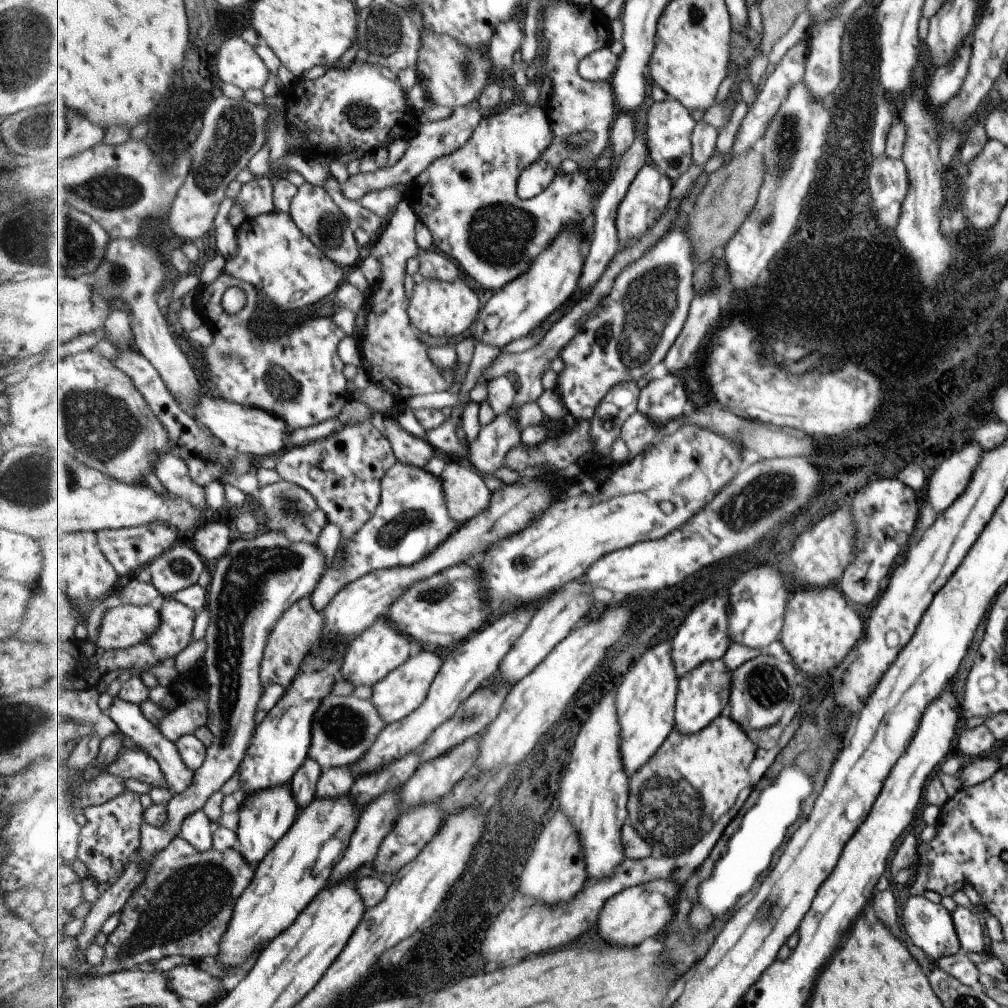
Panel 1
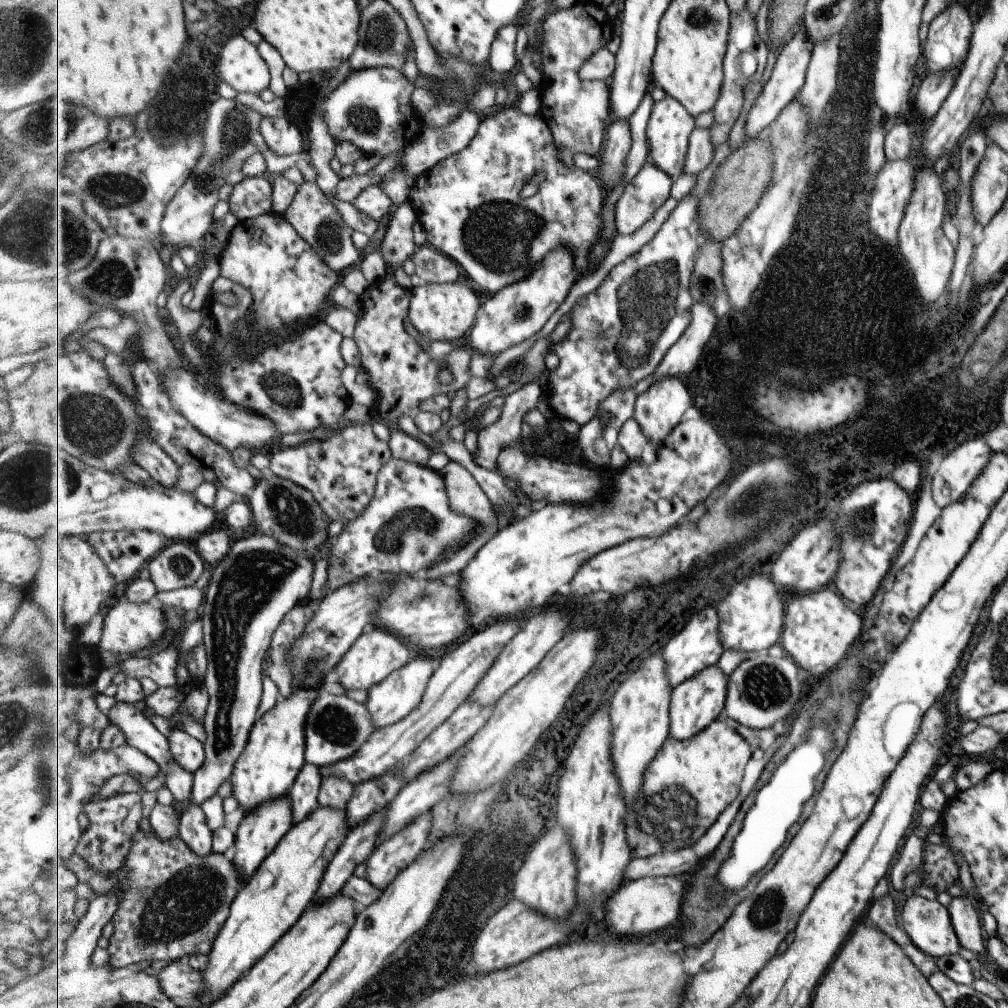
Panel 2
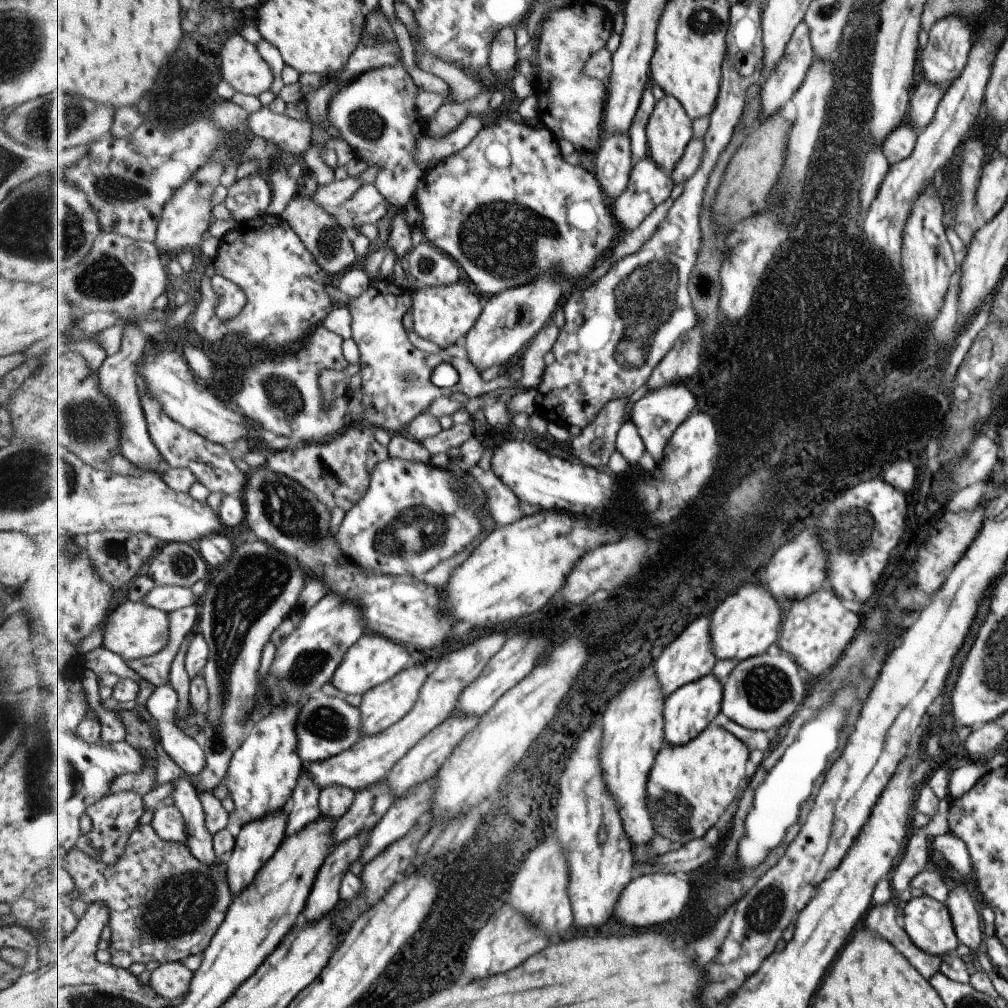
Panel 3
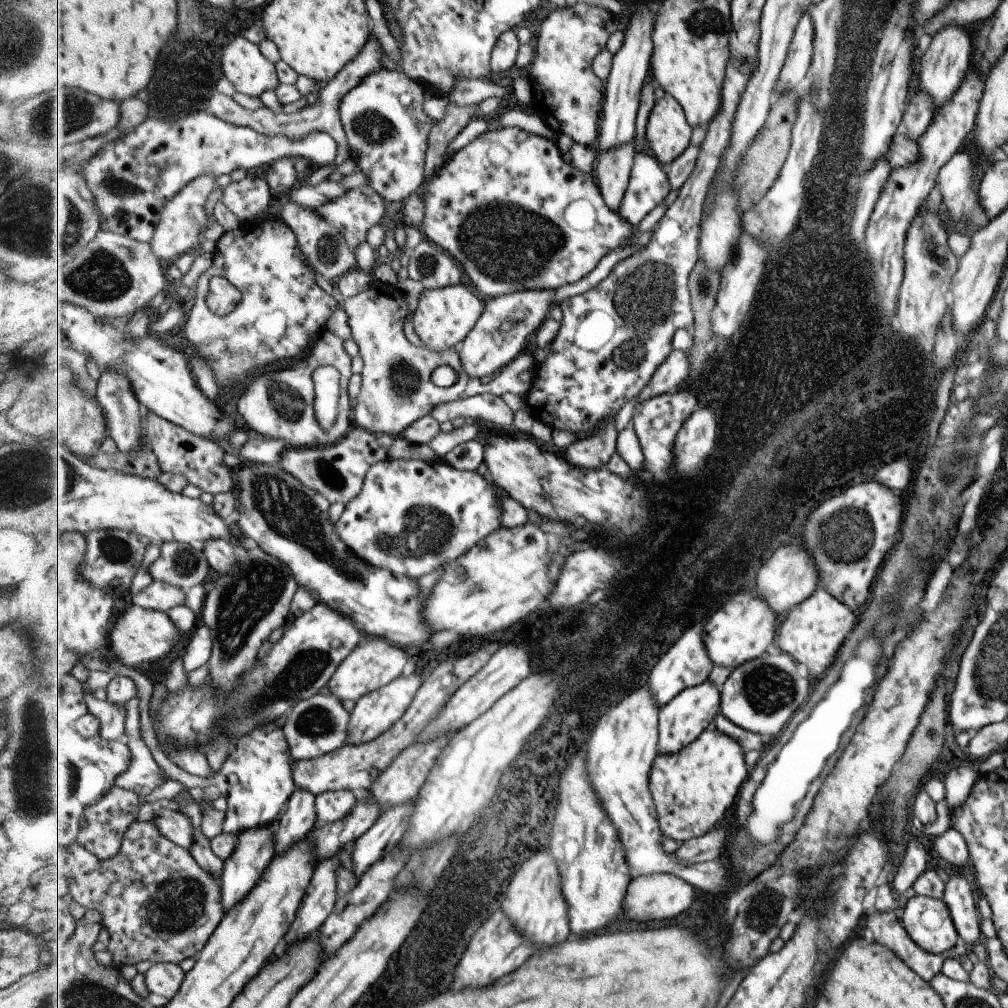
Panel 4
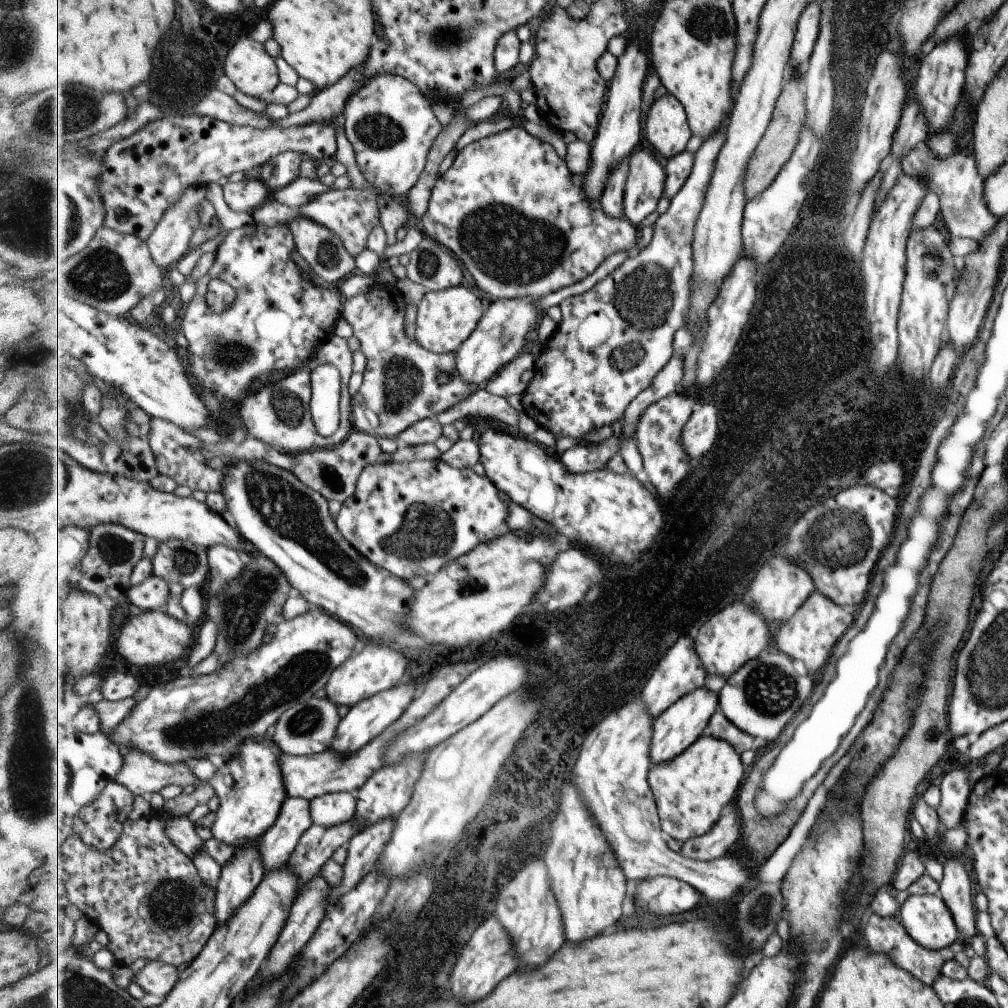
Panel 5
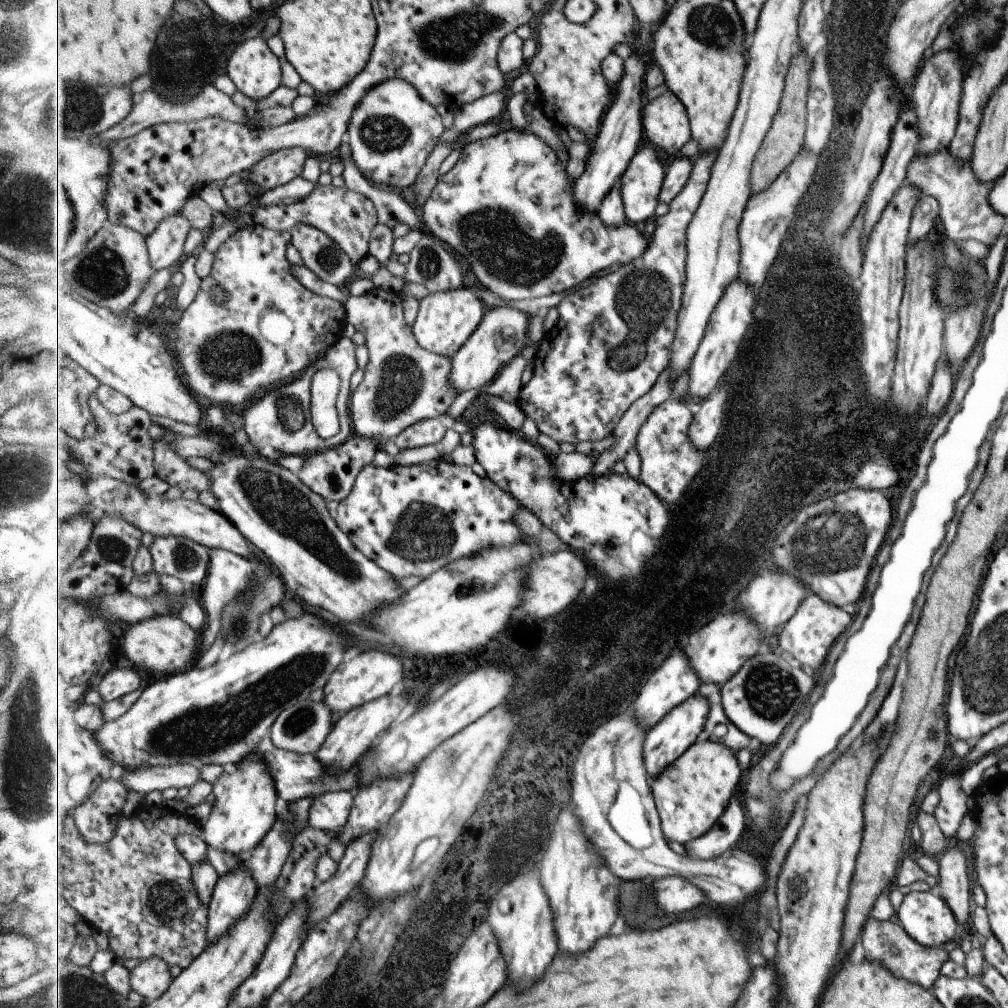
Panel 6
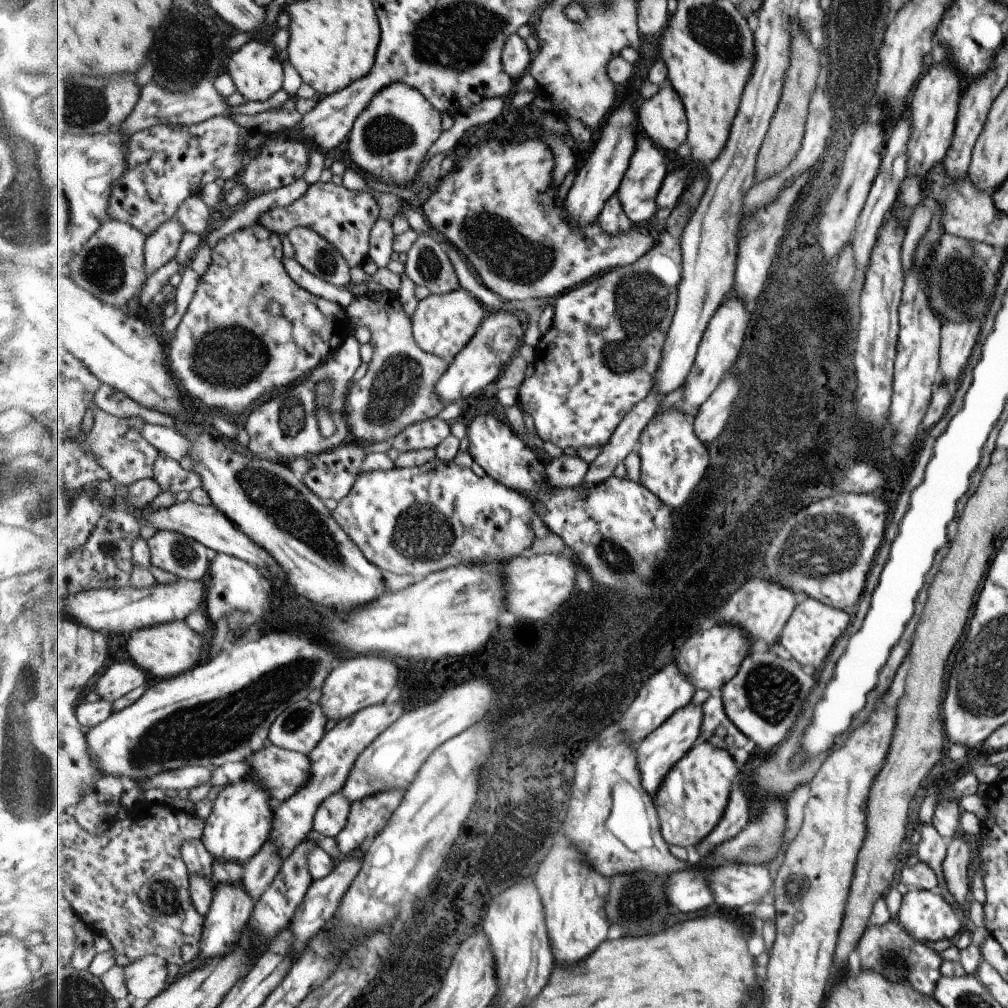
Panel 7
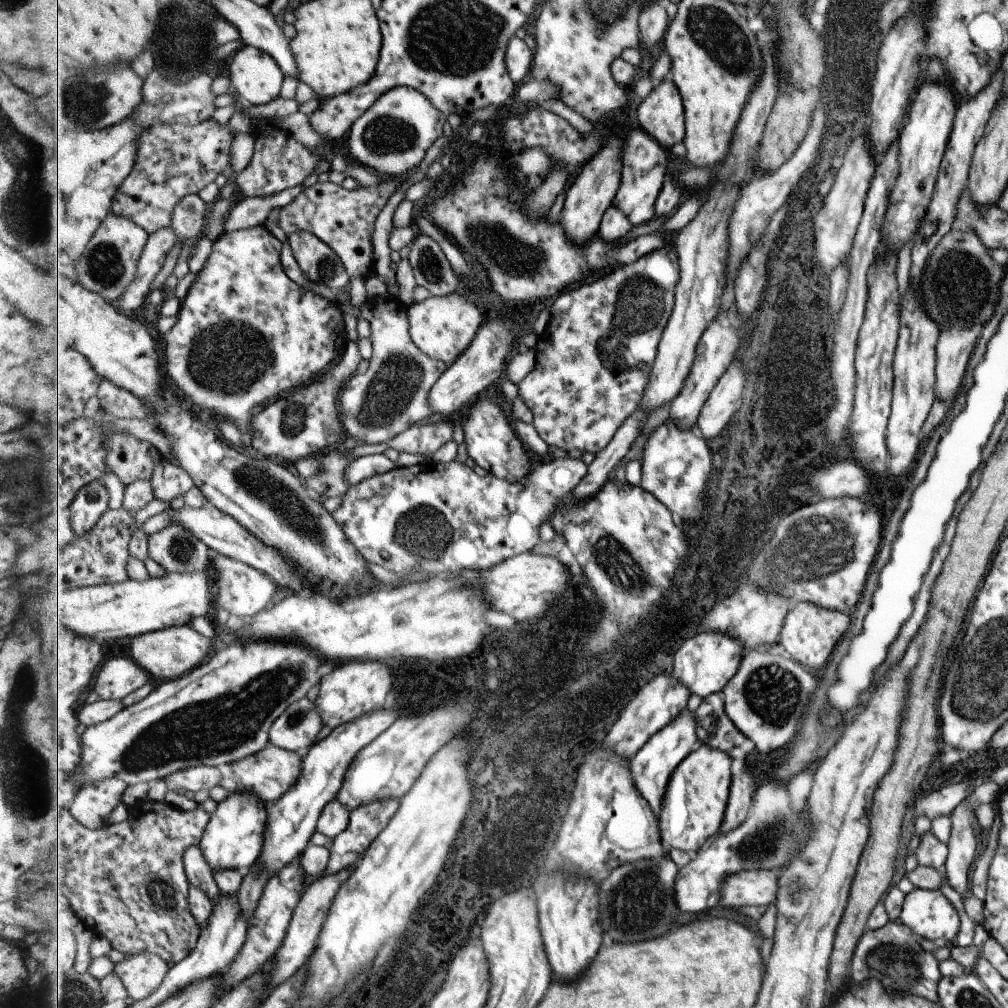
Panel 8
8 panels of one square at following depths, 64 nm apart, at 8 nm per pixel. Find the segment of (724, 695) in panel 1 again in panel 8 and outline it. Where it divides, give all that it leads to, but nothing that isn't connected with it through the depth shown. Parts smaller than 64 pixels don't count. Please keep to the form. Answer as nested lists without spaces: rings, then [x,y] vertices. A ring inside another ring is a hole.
[[[686,710],[673,724],[669,724],[667,728],[651,738],[646,747],[632,759],[631,774],[633,774],[635,784],[639,792],[643,794],[643,798],[653,808],[659,822],[663,814],[663,804],[666,803],[667,788],[670,786],[674,772],[682,766],[687,756],[691,756],[697,740],[699,740],[697,718],[695,718],[695,713],[691,714]]]

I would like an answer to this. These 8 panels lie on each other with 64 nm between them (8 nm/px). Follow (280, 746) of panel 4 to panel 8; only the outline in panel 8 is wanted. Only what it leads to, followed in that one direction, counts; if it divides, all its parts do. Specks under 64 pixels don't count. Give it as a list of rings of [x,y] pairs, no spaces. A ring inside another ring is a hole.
[[[240,789],[218,803],[216,810],[211,813],[211,823],[200,843],[201,852],[205,854],[211,872],[248,871],[259,859],[267,829],[267,809],[265,804],[261,806],[261,802],[257,794]]]

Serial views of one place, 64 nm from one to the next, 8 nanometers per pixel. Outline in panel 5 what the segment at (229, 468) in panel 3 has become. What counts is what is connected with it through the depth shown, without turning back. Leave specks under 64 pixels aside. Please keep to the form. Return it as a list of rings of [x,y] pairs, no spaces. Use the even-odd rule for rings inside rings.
[[[153,419],[151,424],[150,446],[156,458],[157,468],[160,475],[173,478],[179,486],[187,486],[193,491],[203,491],[207,493],[220,492],[223,488],[223,470],[215,470],[207,464],[207,458],[203,452],[199,452],[199,438],[193,434],[187,434],[182,427],[167,420]]]

